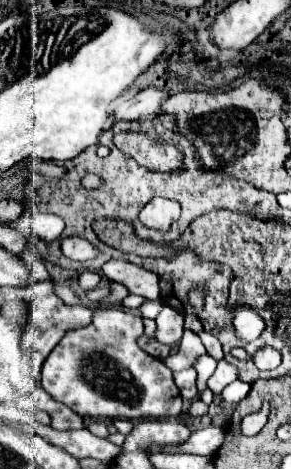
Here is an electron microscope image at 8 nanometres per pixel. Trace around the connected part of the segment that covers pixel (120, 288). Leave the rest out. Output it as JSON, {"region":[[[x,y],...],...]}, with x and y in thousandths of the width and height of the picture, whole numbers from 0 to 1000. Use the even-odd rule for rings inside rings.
{"region":[[[378,599],[378,616],[385,616],[385,629],[357,646],[412,646],[440,629],[440,616],[426,608],[412,608],[412,603]]]}

